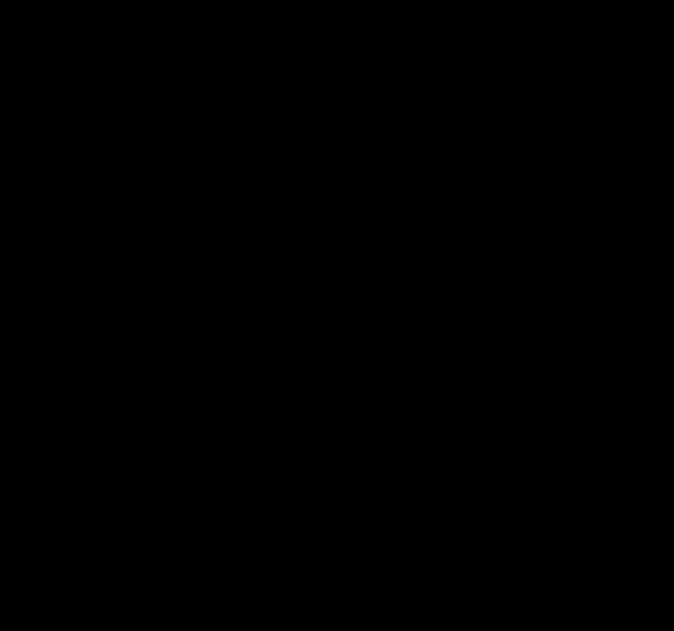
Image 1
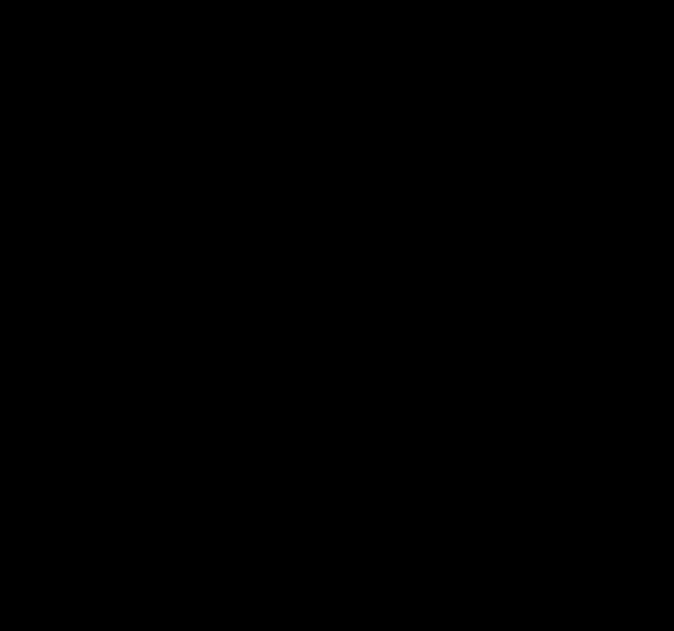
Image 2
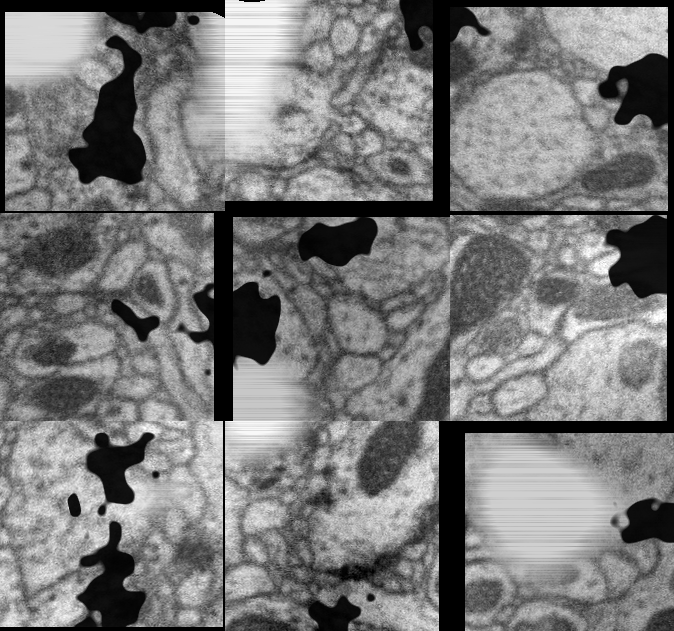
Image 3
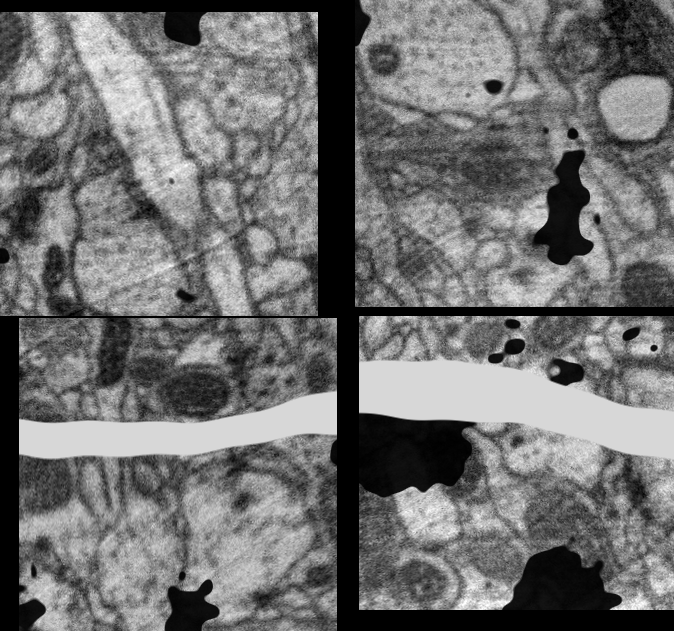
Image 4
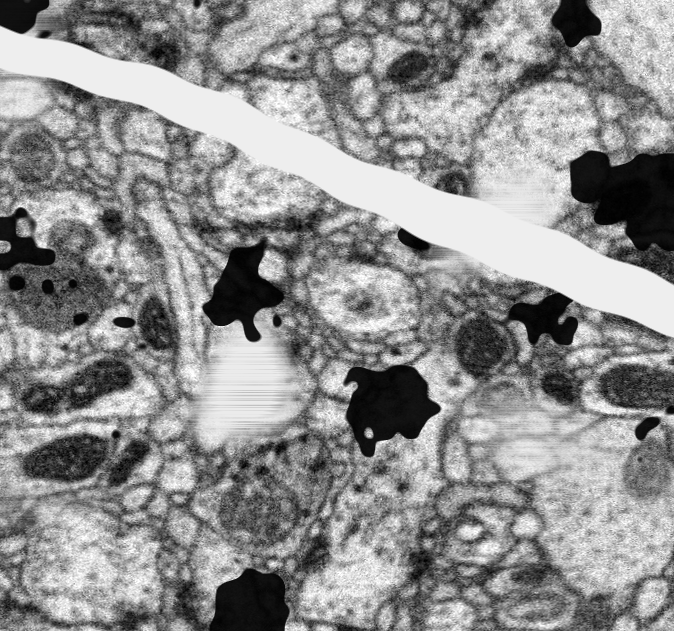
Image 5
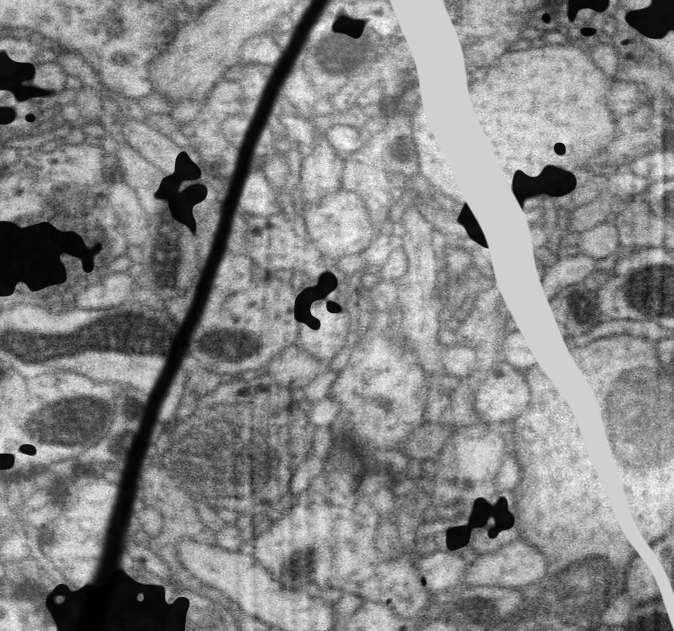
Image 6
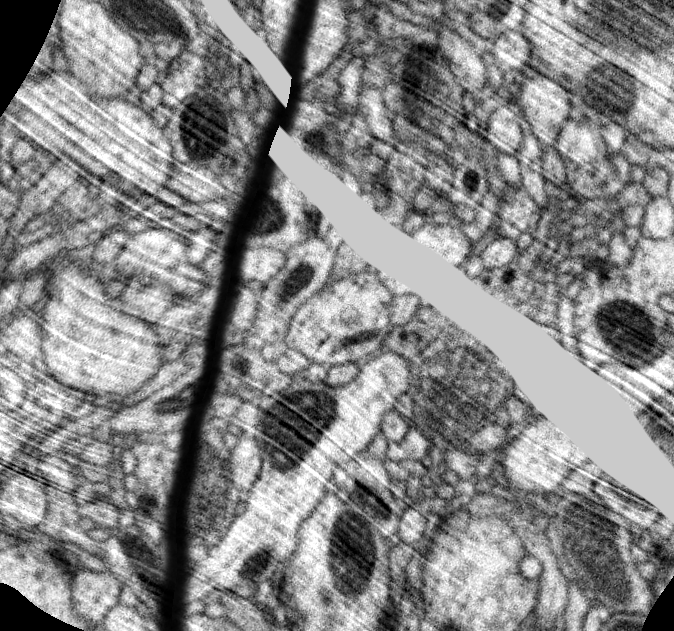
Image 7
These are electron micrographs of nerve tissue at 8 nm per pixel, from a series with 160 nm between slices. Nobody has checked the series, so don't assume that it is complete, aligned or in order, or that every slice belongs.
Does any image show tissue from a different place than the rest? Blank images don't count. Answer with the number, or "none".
4

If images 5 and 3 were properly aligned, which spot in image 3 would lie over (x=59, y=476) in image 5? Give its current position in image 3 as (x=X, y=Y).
(x=42, y=415)

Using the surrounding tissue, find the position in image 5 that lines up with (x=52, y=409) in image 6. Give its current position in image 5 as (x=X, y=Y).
(x=54, y=447)

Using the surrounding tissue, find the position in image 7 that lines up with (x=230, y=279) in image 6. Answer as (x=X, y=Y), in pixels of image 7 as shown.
(x=308, y=321)

